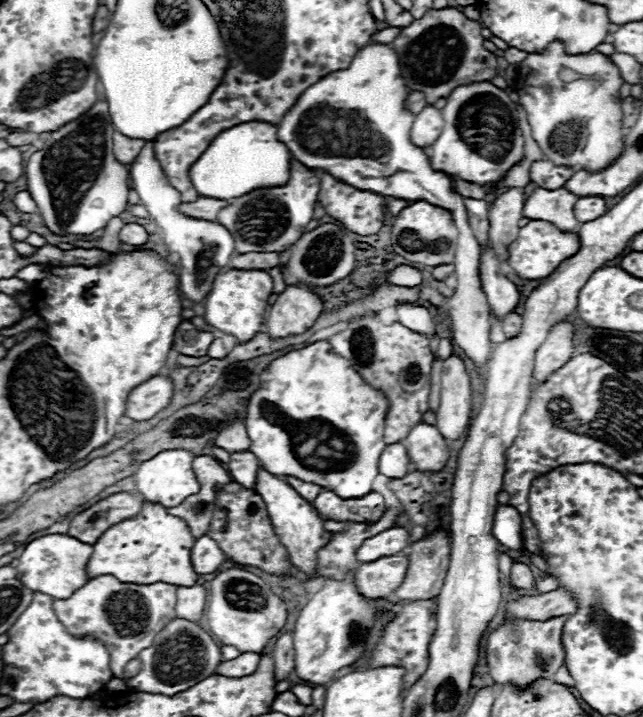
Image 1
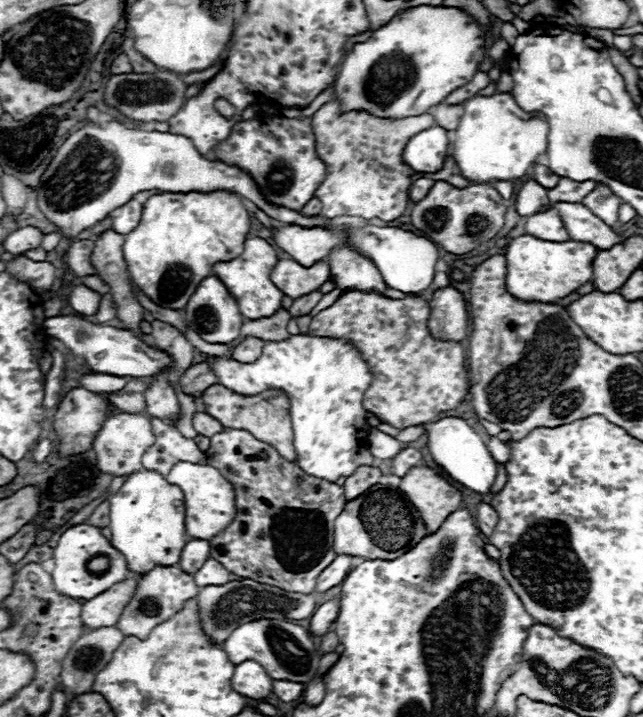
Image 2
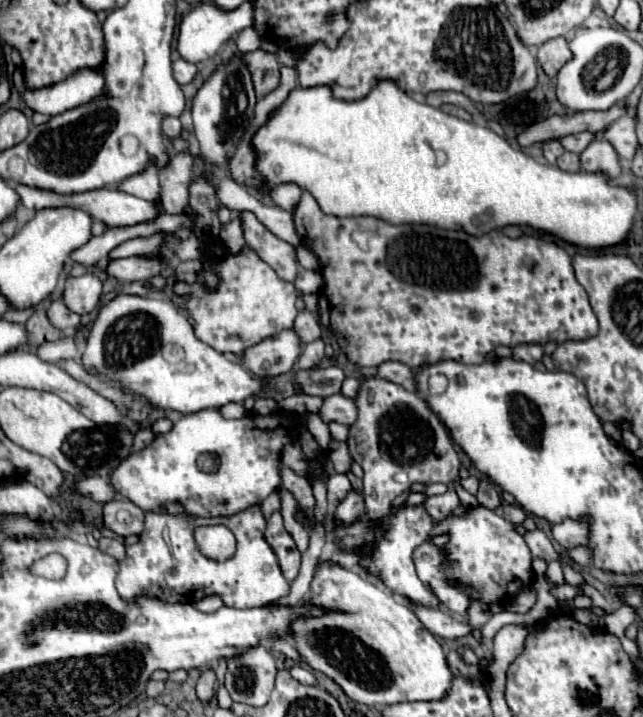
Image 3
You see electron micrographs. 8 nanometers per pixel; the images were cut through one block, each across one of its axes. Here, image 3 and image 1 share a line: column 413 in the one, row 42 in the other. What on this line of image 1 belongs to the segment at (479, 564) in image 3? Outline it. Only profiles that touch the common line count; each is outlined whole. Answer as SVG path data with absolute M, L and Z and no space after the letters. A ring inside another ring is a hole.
M560 42L548 46L544 54L528 54L528 58L520 62L516 76L516 92L522 108L526 110L528 124L532 128L532 138L548 160L556 162L556 166L578 164L586 170L596 172L608 166L622 152L622 104L618 98L618 90L622 86L620 82L624 84L620 70L608 56L598 52L570 56L564 54L564 46L560 46Z

